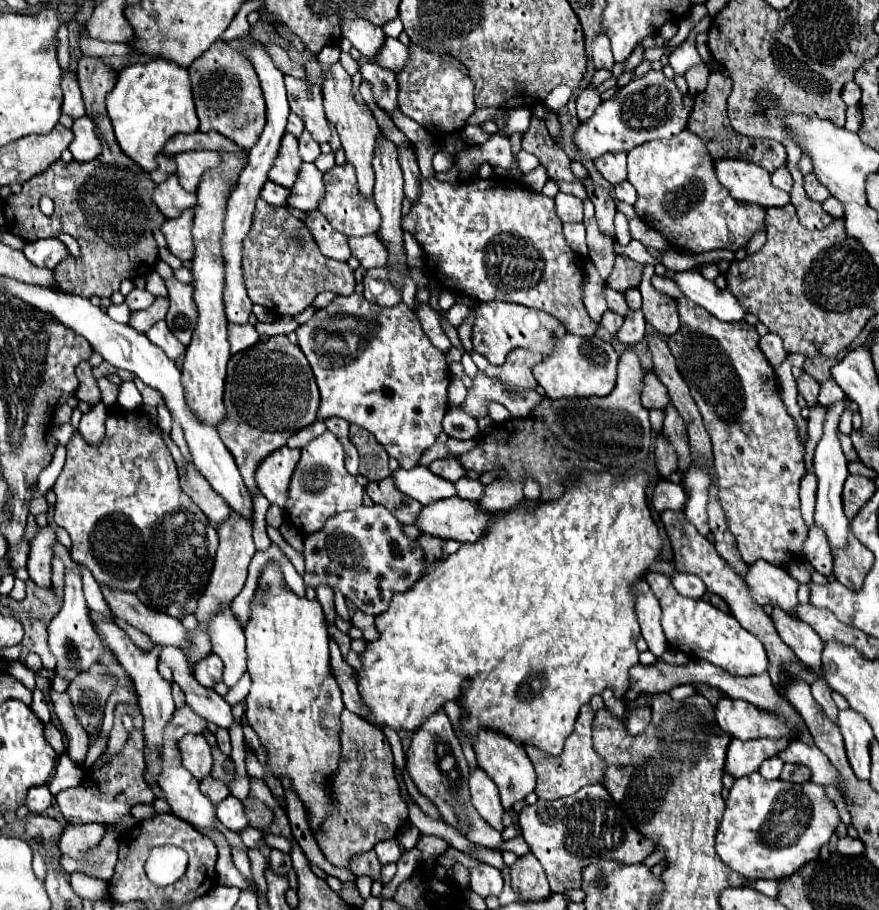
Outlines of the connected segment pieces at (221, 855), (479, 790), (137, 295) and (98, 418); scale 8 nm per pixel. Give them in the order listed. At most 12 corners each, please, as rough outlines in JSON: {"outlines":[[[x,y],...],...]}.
{"outlines":[[[197,830],[218,849],[217,884],[250,890],[232,864],[230,845],[219,831]],[[470,770],[472,804],[498,832],[504,808],[498,788],[480,770]],[[138,288],[126,296],[130,310],[144,310],[156,298]],[[102,402],[82,414],[78,432],[90,444],[102,442],[108,410]]]}

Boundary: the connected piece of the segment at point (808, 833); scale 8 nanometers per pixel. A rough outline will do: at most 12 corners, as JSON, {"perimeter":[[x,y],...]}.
{"perimeter":[[814,782],[730,788],[716,852],[748,880],[818,858],[840,814]]}

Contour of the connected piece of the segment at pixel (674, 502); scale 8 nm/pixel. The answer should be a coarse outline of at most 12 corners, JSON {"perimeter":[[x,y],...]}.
{"perimeter":[[660,480],[652,492],[656,512],[680,510],[686,502],[684,488]]}

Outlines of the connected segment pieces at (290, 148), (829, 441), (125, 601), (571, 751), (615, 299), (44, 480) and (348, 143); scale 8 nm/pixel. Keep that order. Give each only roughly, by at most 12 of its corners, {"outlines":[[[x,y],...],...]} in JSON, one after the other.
{"outlines":[[[286,132],[268,178],[290,188],[302,160],[298,140]],[[844,402],[826,410],[816,446],[814,522],[832,554],[846,548],[842,486],[848,476],[836,438]],[[100,590],[112,614],[154,644],[190,646],[176,618],[150,610],[132,592]],[[590,704],[582,706],[560,758],[532,746],[538,798],[572,796],[598,784]],[[604,288],[608,310],[624,316],[628,306],[624,296],[612,288]],[[58,446],[54,460],[38,476],[43,495],[54,486],[62,472],[66,448]],[[322,68],[324,110],[336,126],[360,192],[372,198],[372,156],[380,134],[356,102],[352,78]]]}

